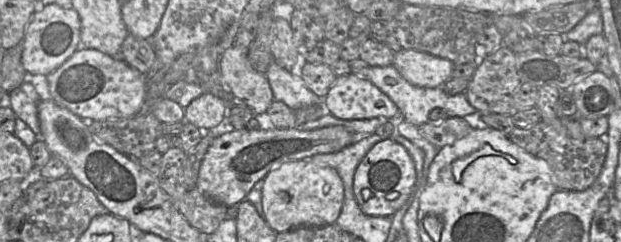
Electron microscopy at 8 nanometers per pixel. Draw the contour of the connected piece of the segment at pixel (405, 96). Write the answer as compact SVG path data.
M360 58L354 60L350 64L350 70L353 70L354 73L360 78L372 82L392 100L392 102L397 106L404 120L419 128L429 121L429 113L434 108L443 109L447 116L463 117L466 120L478 120L482 116L468 102L465 93L449 95L445 92L443 86L437 88L423 88L414 86L401 77L393 64L384 67L372 67L367 65Z

